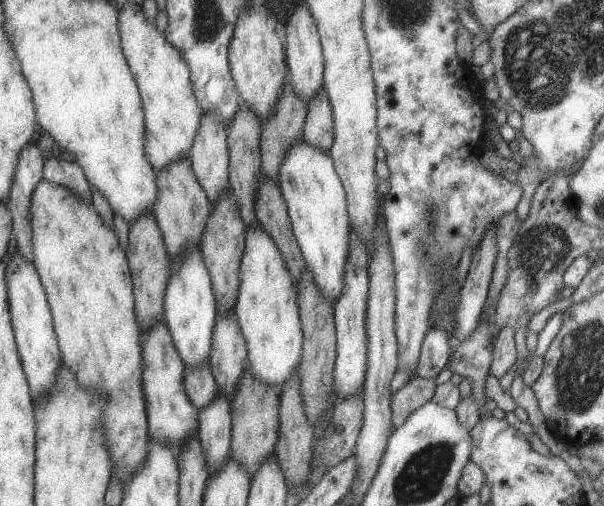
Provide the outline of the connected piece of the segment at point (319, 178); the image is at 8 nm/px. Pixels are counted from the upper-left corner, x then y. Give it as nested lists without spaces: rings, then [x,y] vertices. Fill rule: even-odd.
[[[305,139],[289,145],[277,169],[277,183],[292,225],[293,237],[307,269],[313,275],[313,283],[319,293],[334,304],[343,289],[350,221],[345,192],[329,151],[311,147],[305,143]]]

